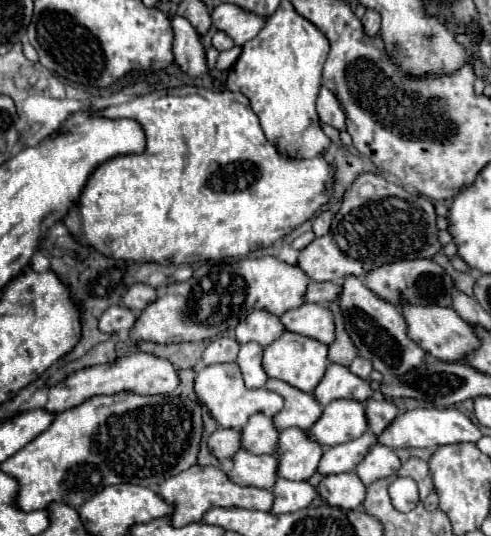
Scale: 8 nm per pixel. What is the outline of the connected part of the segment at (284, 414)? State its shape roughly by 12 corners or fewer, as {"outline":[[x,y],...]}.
{"outline":[[279,379],[265,389],[285,399],[273,417],[277,431],[309,429],[319,419],[321,405]]}

